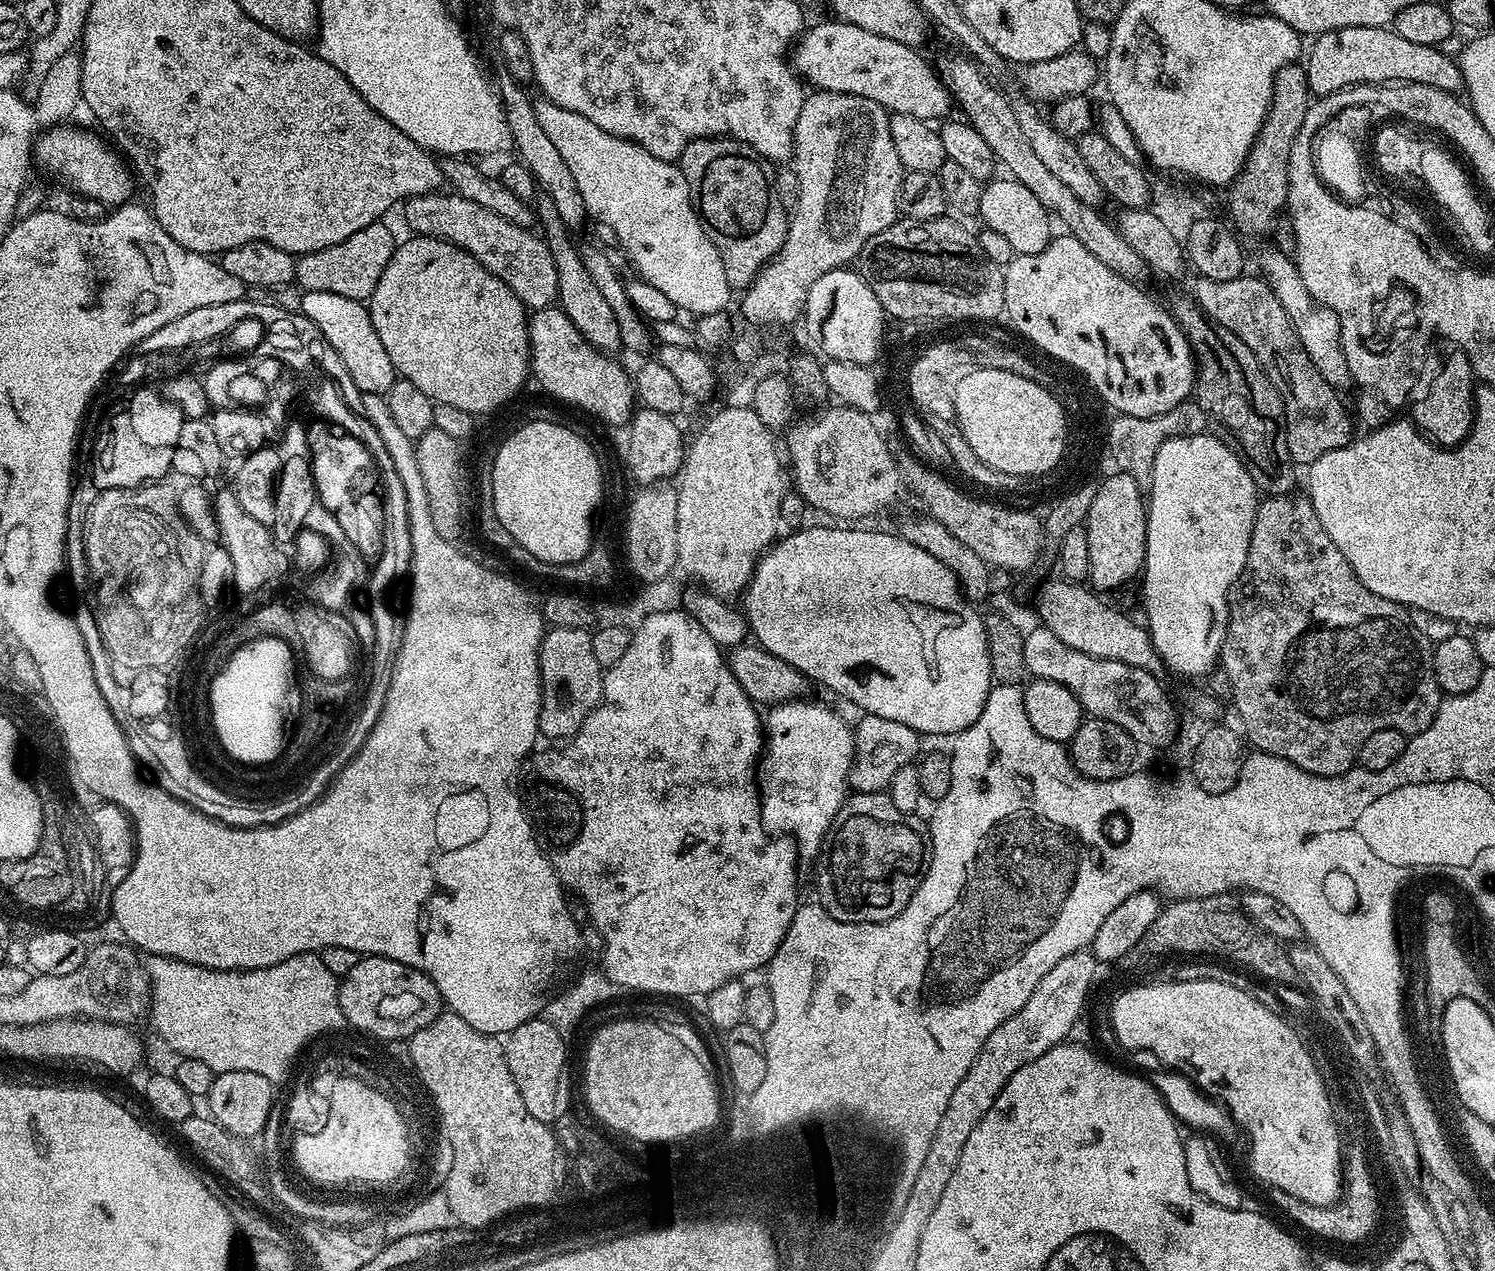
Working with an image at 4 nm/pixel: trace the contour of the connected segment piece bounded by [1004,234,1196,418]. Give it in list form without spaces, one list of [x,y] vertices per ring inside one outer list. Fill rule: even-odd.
[[[1061,234],[1050,241],[1046,250],[1042,250],[1042,254],[1013,255],[1011,262],[1004,268],[1004,312],[1006,317],[1008,316],[1007,323],[1012,328],[1020,325],[1019,335],[1023,339],[1037,344],[1054,359],[1077,368],[1076,372],[1080,373],[1092,388],[1098,389],[1101,401],[1106,398],[1104,390],[1106,362],[1114,362],[1114,366],[1118,366],[1116,370],[1112,370],[1114,380],[1108,380],[1116,388],[1124,386],[1122,384],[1124,378],[1126,382],[1130,382],[1130,378],[1138,378],[1140,386],[1138,392],[1130,392],[1130,384],[1126,384],[1126,404],[1124,400],[1122,402],[1118,400],[1122,394],[1116,390],[1114,402],[1107,404],[1107,407],[1121,416],[1150,418],[1166,414],[1166,410],[1174,410],[1174,406],[1178,406],[1193,395],[1196,387],[1196,362],[1192,355],[1192,347],[1184,337],[1179,324],[1173,320],[1172,313],[1163,303],[1155,304],[1142,289],[1136,287],[1140,286],[1114,274],[1114,270],[1108,269],[1103,262],[1098,262],[1098,258],[1094,258],[1094,254],[1090,254],[1090,250],[1082,246],[1082,242],[1078,242],[1073,236]],[[1124,366],[1128,366],[1130,372],[1126,372]]]

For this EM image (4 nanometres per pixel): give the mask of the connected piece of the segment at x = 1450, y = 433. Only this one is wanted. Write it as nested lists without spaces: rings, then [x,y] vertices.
[[[1454,352],[1445,359],[1448,363],[1448,372],[1439,369],[1437,376],[1431,379],[1430,396],[1420,399],[1414,406],[1411,419],[1417,429],[1439,447],[1455,447],[1472,431],[1472,422],[1475,416],[1475,389],[1476,380],[1472,375],[1472,367],[1469,360],[1461,352]]]

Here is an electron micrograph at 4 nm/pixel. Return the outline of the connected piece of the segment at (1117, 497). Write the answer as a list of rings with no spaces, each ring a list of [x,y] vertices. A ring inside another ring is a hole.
[[[1116,470],[1113,473],[1113,476],[1099,481],[1094,502],[1090,502],[1088,519],[1083,525],[1086,534],[1091,535],[1087,579],[1096,590],[1120,588],[1127,580],[1135,576],[1137,579],[1144,567],[1146,554],[1148,509],[1145,493],[1140,491],[1138,482],[1129,472]]]

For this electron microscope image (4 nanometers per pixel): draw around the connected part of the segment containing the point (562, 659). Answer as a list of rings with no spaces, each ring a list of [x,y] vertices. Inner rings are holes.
[[[549,627],[544,633],[544,640],[540,643],[540,731],[541,737],[549,736],[552,740],[567,741],[575,736],[576,731],[586,722],[586,718],[593,712],[600,701],[604,698],[604,673],[605,669],[601,668],[598,658],[594,658],[594,642],[592,641],[592,632],[586,628],[553,628]]]

